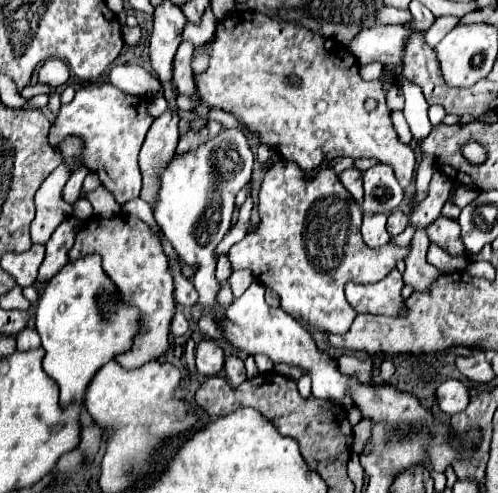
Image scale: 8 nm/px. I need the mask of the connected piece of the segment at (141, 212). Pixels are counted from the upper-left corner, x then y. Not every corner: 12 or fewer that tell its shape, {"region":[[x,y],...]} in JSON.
{"region":[[139,197],[128,201],[125,214],[142,219],[161,233],[150,205]]}

